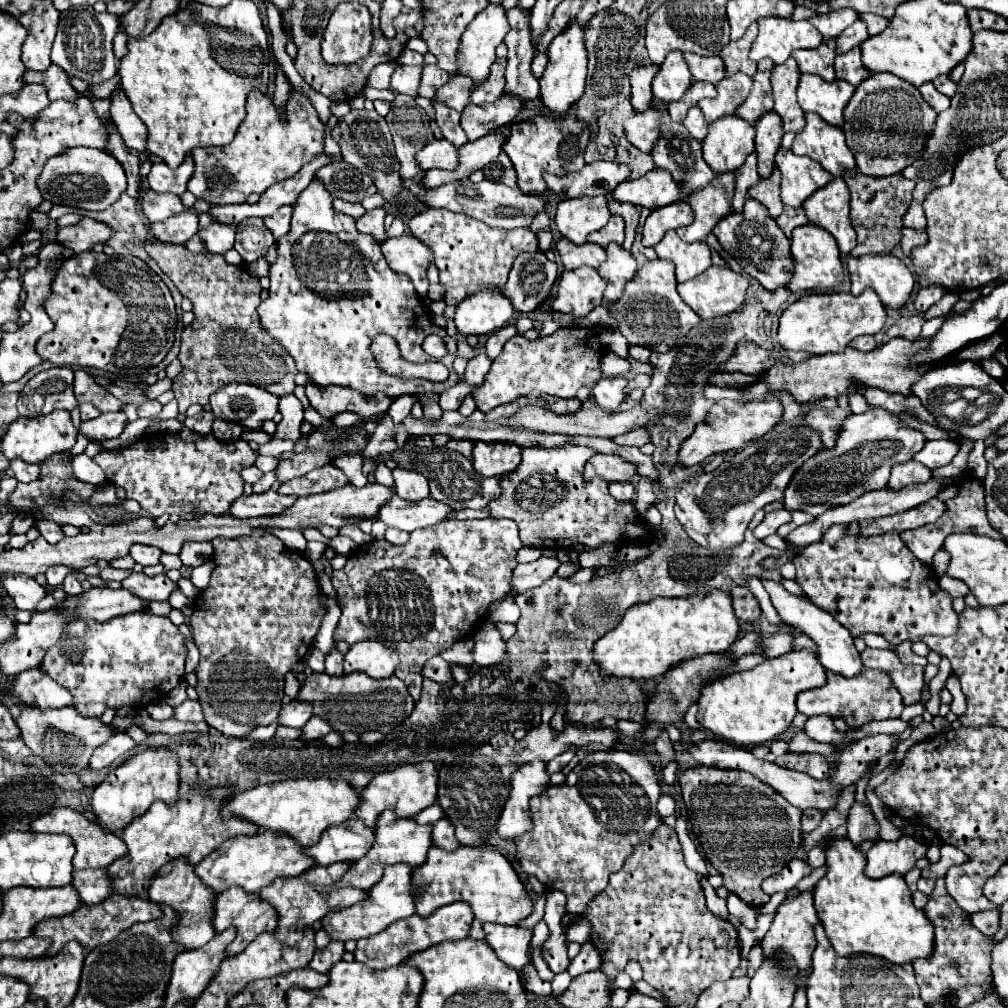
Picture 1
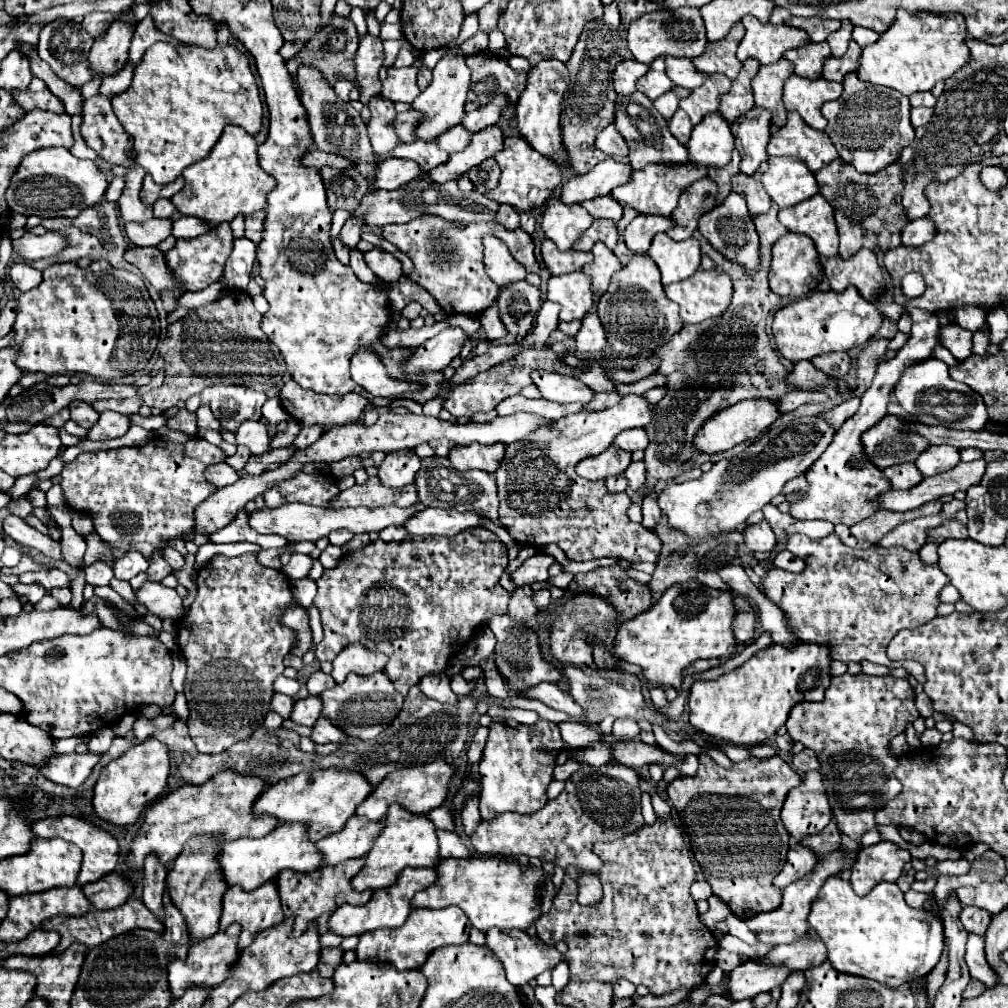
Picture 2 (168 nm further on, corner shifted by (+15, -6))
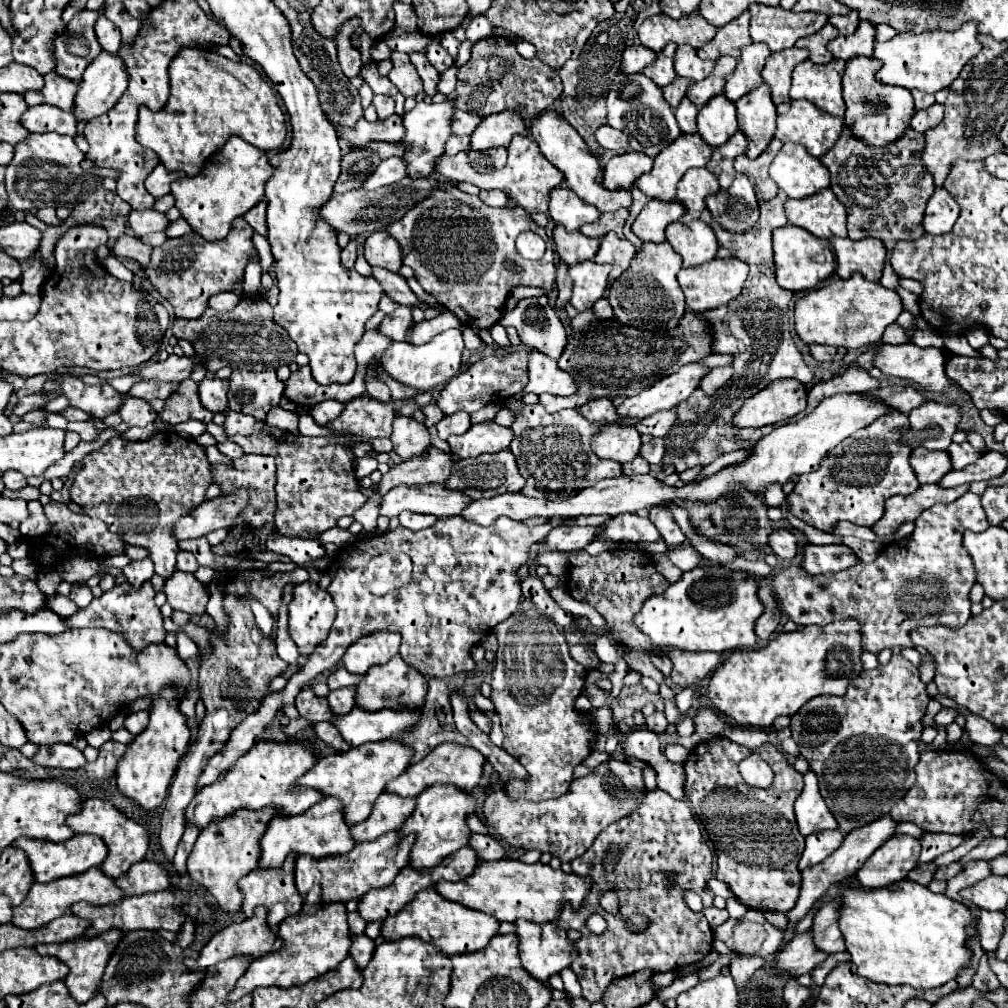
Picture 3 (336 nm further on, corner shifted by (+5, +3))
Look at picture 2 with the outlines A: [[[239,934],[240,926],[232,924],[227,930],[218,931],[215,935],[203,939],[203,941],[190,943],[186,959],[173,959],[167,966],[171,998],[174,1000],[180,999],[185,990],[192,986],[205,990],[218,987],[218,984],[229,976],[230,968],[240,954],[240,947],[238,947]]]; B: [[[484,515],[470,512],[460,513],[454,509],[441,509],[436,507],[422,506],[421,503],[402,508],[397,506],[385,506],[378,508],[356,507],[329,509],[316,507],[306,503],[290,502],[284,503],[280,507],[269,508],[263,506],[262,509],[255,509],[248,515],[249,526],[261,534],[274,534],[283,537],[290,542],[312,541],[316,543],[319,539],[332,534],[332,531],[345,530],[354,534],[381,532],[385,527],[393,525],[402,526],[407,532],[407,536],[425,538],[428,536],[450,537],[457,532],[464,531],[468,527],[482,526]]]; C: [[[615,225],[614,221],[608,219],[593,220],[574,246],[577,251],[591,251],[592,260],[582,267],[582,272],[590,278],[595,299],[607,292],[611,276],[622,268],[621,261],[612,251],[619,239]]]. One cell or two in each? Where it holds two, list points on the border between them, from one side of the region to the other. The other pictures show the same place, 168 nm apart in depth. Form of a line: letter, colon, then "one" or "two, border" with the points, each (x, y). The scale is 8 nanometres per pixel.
A: one
B: two, border (425, 508), (414, 511), (402, 525)
C: two, border (612, 249), (603, 242), (598, 241), (591, 250)

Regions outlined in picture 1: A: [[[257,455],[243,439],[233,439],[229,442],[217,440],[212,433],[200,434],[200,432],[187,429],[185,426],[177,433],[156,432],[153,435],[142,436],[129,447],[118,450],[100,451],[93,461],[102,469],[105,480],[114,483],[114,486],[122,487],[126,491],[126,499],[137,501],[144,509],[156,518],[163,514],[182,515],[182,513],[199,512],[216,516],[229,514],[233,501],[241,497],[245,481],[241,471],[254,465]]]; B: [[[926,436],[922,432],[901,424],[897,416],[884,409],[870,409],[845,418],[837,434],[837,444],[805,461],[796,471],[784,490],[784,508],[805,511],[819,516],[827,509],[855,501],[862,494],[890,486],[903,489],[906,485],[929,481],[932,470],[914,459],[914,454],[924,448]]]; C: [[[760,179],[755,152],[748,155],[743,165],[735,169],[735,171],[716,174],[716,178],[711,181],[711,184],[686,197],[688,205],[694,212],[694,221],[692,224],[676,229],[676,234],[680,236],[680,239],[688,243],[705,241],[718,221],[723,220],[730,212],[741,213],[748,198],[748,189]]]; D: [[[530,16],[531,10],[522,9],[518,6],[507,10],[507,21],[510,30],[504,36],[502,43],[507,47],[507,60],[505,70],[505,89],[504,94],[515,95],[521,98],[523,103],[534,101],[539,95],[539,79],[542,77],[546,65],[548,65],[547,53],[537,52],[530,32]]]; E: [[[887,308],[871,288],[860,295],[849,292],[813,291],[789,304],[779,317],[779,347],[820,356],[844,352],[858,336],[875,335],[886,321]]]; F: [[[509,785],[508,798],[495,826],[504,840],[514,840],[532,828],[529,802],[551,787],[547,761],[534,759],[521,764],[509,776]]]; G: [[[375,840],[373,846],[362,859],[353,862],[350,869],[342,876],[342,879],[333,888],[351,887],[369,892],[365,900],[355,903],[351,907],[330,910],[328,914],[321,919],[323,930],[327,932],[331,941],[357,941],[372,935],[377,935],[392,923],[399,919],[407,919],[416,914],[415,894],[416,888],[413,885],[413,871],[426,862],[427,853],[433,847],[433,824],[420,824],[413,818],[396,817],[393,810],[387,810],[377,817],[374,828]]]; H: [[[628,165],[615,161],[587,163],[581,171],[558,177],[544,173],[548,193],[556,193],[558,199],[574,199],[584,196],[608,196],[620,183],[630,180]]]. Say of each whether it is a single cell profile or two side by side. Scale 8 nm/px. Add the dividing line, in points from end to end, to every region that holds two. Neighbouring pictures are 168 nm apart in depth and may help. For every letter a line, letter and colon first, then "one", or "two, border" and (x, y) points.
A: one
B: two, border (913, 458), (898, 462), (890, 469), (888, 485)
C: two, border (733, 171), (734, 192), (730, 200), (730, 206), (733, 211)
D: two, border (536, 51), (530, 63), (530, 70), (538, 80)
E: one
F: one
G: two, border (414, 868), (407, 863), (395, 863), (386, 866), (381, 877), (369, 891)
H: one

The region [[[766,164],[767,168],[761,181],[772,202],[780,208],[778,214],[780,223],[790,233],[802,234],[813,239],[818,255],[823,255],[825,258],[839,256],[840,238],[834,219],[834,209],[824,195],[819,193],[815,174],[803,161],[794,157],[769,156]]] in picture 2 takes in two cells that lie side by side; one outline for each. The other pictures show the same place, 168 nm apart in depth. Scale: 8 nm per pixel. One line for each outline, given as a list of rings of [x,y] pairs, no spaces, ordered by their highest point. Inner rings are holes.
[[[769,156],[763,172],[762,185],[780,209],[797,205],[819,192],[815,174],[794,157]]]
[[[817,192],[797,205],[780,209],[778,219],[788,232],[813,239],[818,255],[825,258],[839,256],[840,238],[834,209],[821,193]]]

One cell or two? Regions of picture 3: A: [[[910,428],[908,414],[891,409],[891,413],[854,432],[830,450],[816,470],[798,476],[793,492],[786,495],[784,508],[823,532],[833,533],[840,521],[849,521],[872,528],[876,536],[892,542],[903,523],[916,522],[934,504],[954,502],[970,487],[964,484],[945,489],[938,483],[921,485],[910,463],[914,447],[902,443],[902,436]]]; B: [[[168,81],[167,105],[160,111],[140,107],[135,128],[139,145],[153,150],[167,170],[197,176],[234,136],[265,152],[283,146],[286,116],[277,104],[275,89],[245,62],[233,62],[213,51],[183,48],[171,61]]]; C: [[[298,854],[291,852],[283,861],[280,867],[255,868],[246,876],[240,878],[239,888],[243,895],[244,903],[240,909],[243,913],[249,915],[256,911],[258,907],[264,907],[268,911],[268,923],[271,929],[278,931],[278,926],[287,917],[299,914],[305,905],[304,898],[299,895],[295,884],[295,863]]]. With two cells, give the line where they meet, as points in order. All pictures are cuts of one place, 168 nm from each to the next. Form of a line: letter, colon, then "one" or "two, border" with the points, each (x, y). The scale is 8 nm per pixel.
A: two, border (921, 485), (911, 493), (892, 495), (884, 503), (884, 511), (872, 527)
B: one
C: one

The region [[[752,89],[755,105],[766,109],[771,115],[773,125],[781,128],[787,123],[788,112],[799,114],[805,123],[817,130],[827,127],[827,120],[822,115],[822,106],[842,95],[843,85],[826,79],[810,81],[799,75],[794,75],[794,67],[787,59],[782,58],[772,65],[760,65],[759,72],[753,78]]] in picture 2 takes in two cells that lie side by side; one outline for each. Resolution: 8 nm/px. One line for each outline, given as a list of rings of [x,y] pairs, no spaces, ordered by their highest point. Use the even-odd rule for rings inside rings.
[[[782,58],[772,65],[760,65],[752,81],[755,105],[769,111],[773,125],[779,128],[787,123],[788,111],[782,100],[782,92],[791,75],[794,75],[793,64]]]
[[[791,75],[785,82],[782,92],[782,100],[786,111],[799,114],[805,120],[805,123],[817,130],[824,130],[827,127],[827,120],[822,115],[822,106],[828,102],[837,99],[842,95],[843,85],[826,79],[817,79],[810,81],[799,75]]]

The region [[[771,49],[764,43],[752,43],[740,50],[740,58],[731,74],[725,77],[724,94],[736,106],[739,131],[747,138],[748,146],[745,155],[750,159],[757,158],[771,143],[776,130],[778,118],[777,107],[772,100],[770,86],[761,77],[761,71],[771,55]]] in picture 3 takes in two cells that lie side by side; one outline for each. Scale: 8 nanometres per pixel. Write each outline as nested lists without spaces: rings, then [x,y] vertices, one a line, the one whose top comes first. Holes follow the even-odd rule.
[[[752,43],[740,50],[735,68],[725,77],[724,94],[731,102],[737,102],[763,83],[761,71],[771,54],[771,49],[764,43]]]
[[[763,81],[734,104],[739,131],[748,140],[745,155],[750,159],[757,158],[771,143],[776,130],[778,114],[770,86]]]

